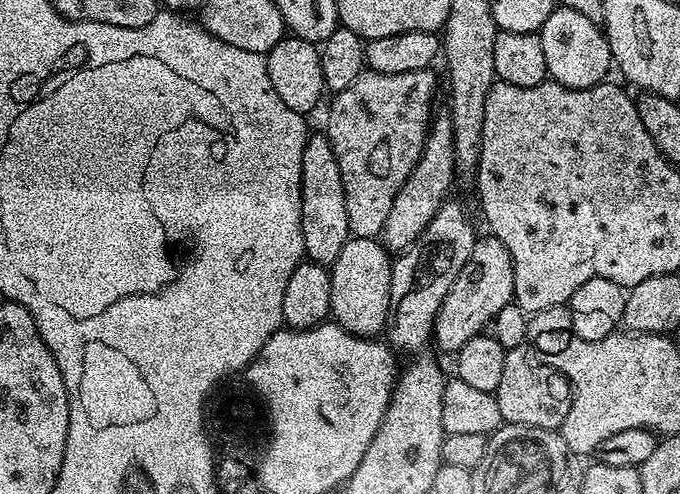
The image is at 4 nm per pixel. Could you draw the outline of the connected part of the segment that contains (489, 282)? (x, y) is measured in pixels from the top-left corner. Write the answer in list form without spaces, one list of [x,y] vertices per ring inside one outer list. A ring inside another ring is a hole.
[[[484,234],[477,239],[474,250],[470,250],[470,258],[458,278],[454,278],[454,286],[446,294],[442,306],[438,310],[435,347],[440,347],[448,354],[454,354],[470,338],[481,335],[484,328],[495,321],[496,315],[514,300],[514,266],[506,246],[494,235]]]

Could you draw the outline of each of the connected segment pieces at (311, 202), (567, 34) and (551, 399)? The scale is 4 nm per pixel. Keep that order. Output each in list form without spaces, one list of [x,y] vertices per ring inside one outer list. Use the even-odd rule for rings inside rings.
[[[309,135],[302,156],[300,183],[300,243],[305,257],[313,264],[331,266],[342,254],[342,246],[350,239],[346,218],[346,194],[342,190],[342,174],[334,158],[327,135]]]
[[[557,6],[538,35],[546,53],[546,70],[555,83],[567,88],[589,88],[609,79],[608,71],[613,71],[614,61],[608,40],[601,25],[590,22],[590,18],[578,14],[578,10]]]
[[[523,343],[507,349],[502,382],[498,382],[494,395],[504,423],[558,430],[570,410],[572,386],[562,373],[548,365],[547,360],[537,356],[535,348]]]

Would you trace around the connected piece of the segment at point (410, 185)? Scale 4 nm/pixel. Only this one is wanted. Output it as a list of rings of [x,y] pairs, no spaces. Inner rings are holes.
[[[440,110],[433,115],[432,123],[424,139],[424,149],[402,190],[394,198],[394,206],[390,206],[390,214],[386,214],[382,243],[389,250],[403,250],[430,226],[430,218],[438,214],[438,210],[449,199],[448,191],[452,183],[458,180],[456,163],[454,162],[454,126],[447,111]],[[396,248],[396,249],[395,249]]]

